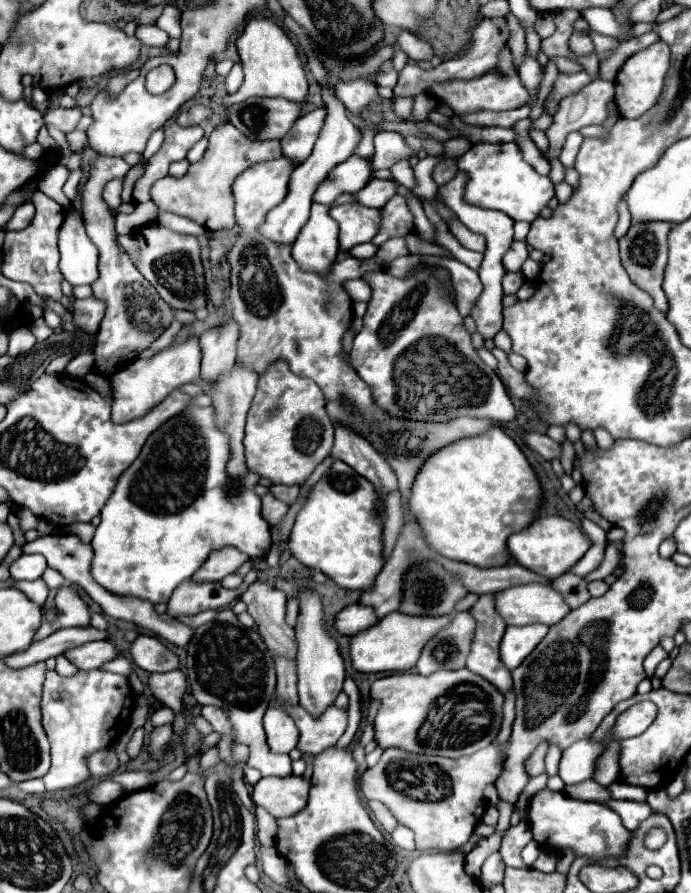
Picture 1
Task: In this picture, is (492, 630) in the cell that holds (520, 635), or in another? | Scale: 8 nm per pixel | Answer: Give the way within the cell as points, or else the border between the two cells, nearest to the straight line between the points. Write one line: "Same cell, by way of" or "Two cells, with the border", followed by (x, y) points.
Two cells, with the border (507, 625), (506, 631), (504, 632), (502, 641), (499, 645), (499, 653), (500, 660), (504, 663), (504, 666), (511, 673)

